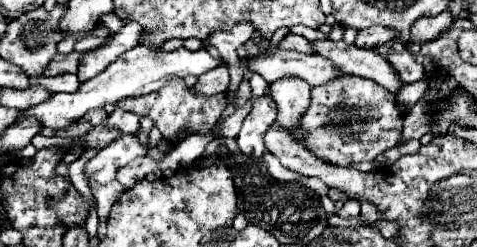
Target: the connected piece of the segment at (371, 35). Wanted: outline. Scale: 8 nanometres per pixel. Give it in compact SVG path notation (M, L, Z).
M374 26L374 28L366 28L366 30L358 30L354 46L358 48L376 48L384 42L390 40L390 30L386 30L384 26Z

